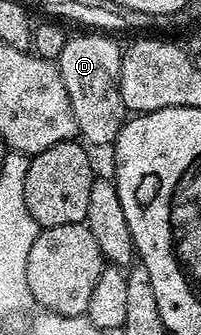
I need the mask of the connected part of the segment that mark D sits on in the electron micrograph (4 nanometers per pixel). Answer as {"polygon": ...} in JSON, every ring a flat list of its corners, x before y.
{"polygon":[[100,31,81,33,81,37,69,36,66,47,62,47,58,68,62,83,66,83,66,95,70,95,70,107,74,111,79,136,89,146,111,146,126,120,126,110,120,94,122,45,115,41,115,36]]}

